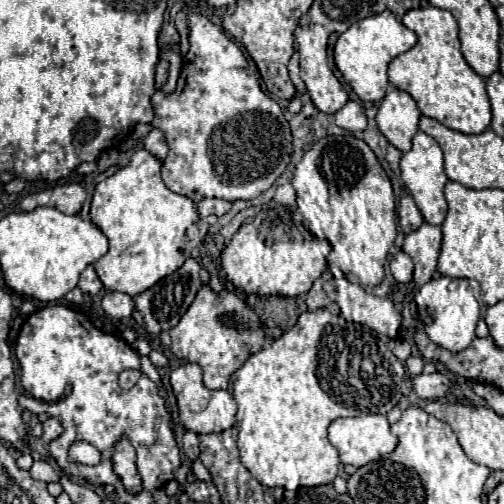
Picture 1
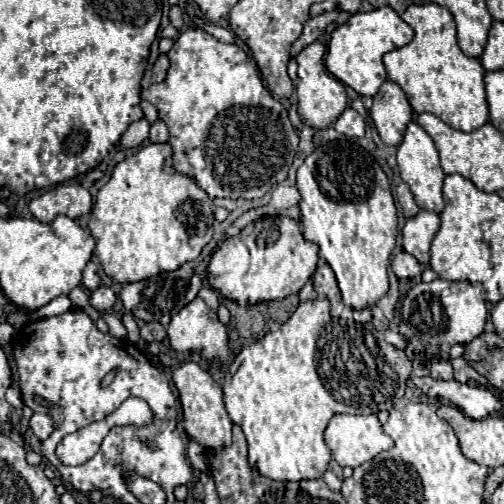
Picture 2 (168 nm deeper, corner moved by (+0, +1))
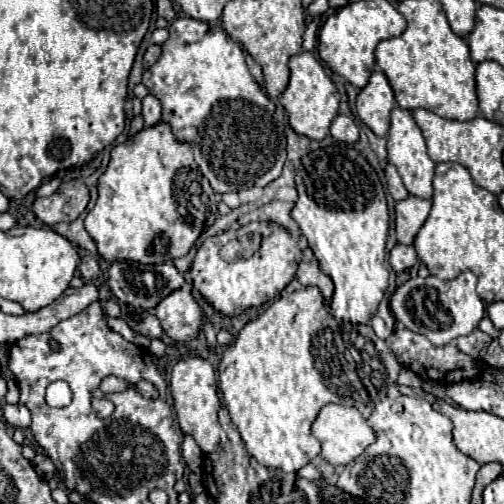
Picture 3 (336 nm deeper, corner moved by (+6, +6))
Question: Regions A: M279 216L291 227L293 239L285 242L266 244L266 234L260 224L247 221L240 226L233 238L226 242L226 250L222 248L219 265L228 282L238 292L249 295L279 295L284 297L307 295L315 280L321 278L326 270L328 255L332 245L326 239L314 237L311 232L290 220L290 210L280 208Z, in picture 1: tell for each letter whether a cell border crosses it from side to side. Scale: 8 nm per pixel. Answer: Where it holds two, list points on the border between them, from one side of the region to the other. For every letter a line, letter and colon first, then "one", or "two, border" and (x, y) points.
A: one

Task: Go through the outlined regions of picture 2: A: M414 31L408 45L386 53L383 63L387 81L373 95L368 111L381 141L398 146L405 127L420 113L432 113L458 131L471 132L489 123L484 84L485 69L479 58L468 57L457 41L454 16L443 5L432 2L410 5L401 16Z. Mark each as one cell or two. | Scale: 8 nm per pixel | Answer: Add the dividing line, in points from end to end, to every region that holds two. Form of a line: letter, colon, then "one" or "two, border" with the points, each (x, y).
A: two, border (387, 80), (392, 80), (404, 93), (414, 115)

